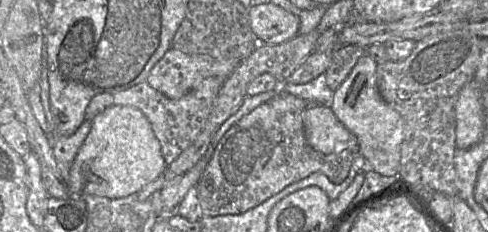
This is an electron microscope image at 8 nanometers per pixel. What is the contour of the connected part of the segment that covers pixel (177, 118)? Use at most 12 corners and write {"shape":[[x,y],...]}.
{"shape":[[224,80],[179,99],[143,81],[114,93],[142,111],[168,166],[201,132]]}

